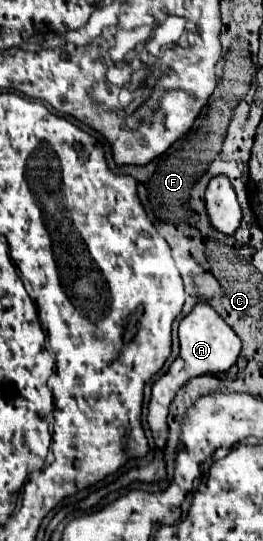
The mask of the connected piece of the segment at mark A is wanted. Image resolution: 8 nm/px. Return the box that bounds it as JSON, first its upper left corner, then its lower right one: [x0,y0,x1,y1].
[147,302,241,452]

